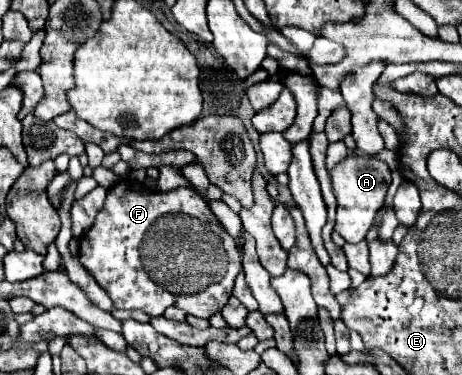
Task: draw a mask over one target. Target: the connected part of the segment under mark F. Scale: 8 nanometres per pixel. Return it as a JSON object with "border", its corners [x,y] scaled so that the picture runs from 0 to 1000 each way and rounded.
{"border":[[[292,475],[258,480],[232,517],[206,597],[171,635],[171,699],[232,773],[249,821],[301,821],[323,843],[353,843],[366,816],[392,821],[426,848],[457,848],[491,811],[509,736],[522,725],[522,672],[452,544],[418,501],[340,512]]]}

